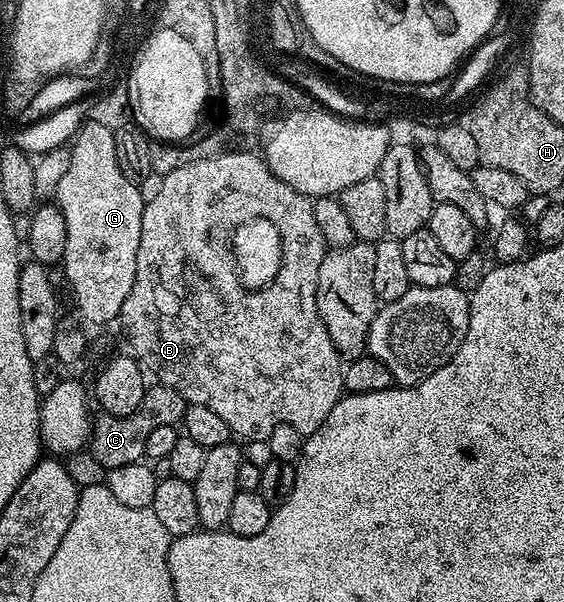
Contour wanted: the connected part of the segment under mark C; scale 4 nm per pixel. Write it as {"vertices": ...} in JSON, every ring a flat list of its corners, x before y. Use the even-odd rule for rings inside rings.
{"vertices":[[156,382,154,386,148,386,144,390,139,410,133,414,117,417,99,413,94,416,89,454,105,469,140,462,145,456,145,440,148,439,149,433,153,433,153,429,157,429,157,425,175,427,182,424,183,415,187,412,187,400,181,397,181,393,177,393,177,389,166,387,164,383]]}

